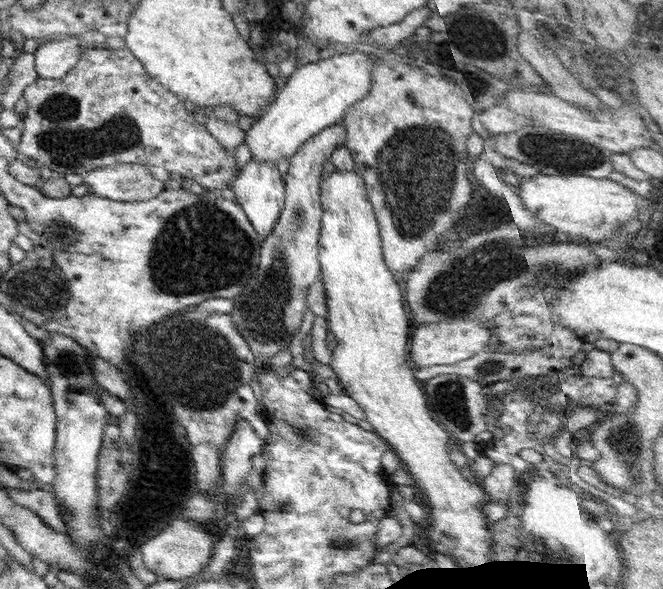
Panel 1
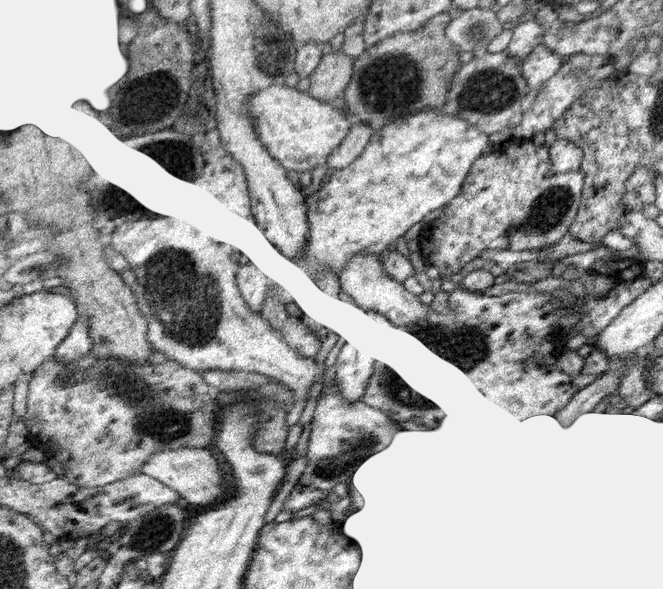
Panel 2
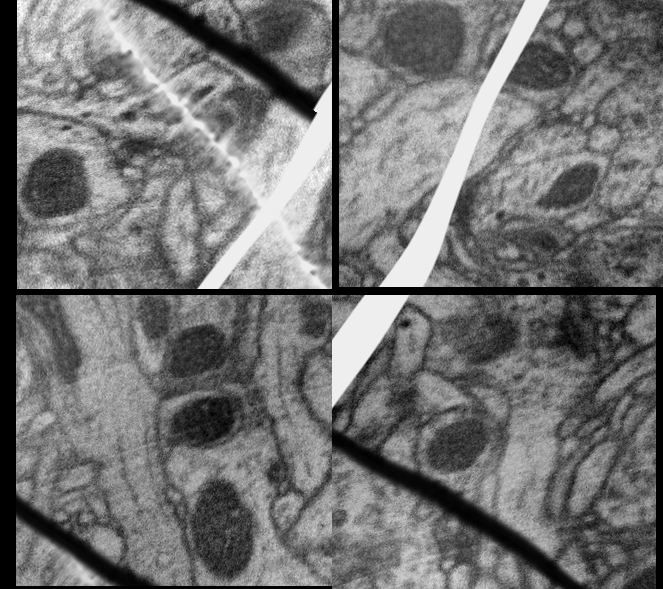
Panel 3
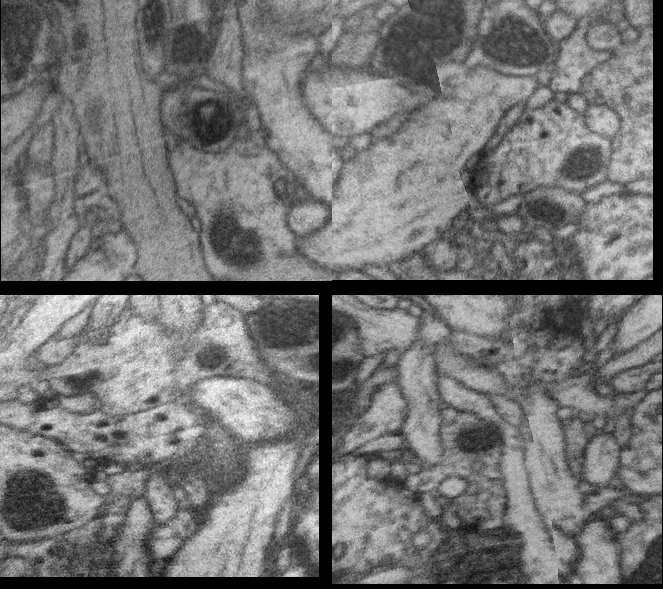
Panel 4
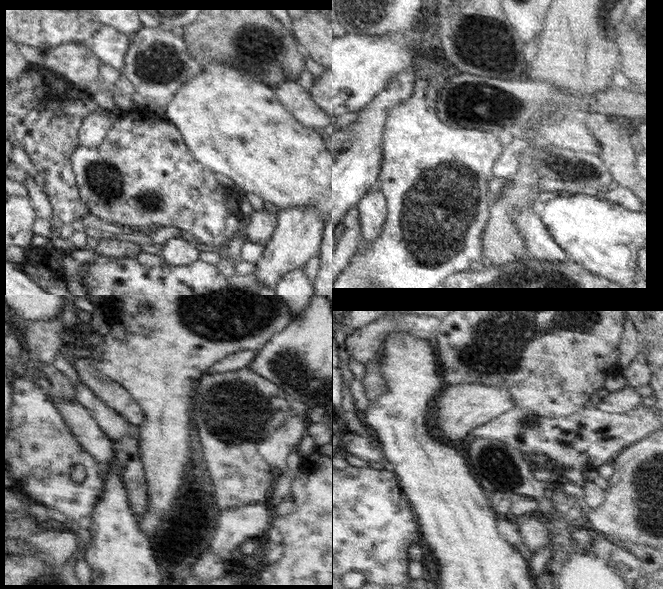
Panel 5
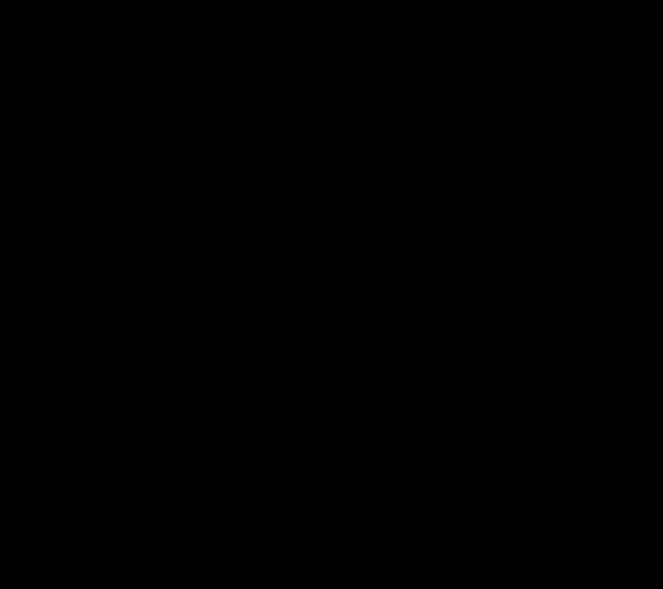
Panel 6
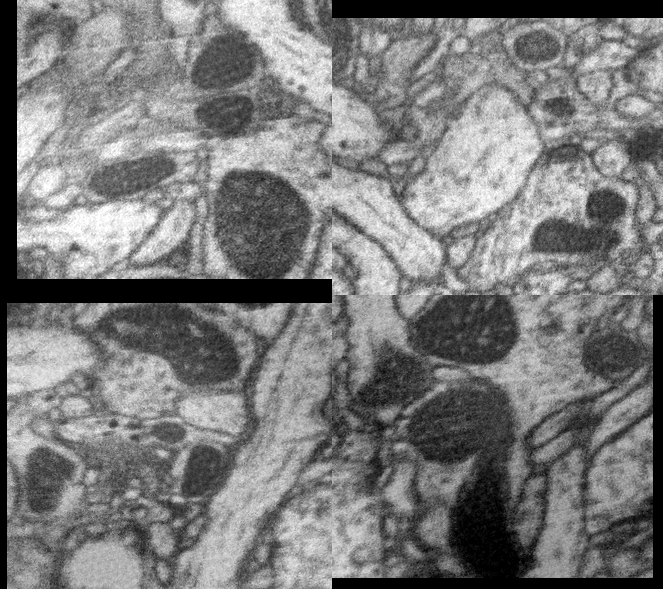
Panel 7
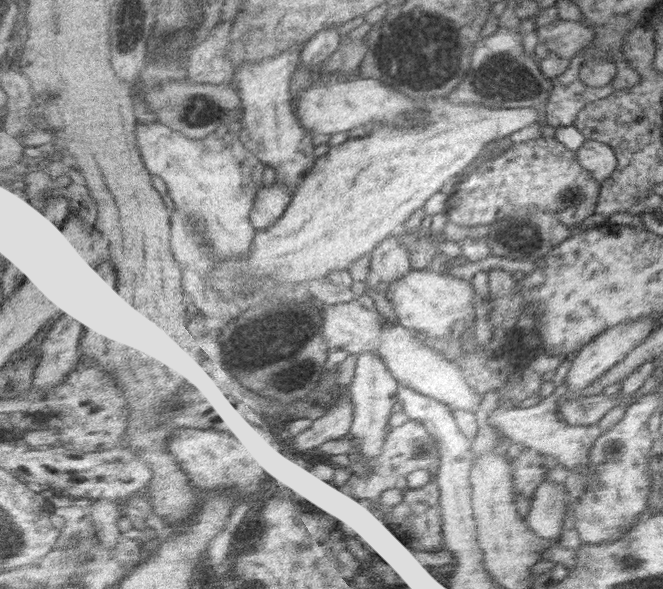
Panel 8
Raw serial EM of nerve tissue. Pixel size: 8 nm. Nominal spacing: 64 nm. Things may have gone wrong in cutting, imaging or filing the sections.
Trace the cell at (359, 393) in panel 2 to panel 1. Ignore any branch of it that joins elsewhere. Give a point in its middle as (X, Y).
(258, 191)

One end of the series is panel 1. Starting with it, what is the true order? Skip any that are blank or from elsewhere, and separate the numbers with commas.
1, 7, 5, 2, 3, 4, 8

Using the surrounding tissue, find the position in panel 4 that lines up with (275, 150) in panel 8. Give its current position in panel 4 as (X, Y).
(302, 154)

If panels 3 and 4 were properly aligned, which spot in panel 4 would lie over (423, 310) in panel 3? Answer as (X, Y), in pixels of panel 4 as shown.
(443, 312)

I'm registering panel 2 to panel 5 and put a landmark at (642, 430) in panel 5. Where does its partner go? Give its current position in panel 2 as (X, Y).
(11, 502)

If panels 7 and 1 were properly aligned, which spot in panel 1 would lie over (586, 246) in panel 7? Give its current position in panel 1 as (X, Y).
(81, 151)

